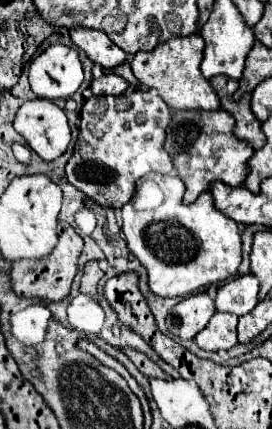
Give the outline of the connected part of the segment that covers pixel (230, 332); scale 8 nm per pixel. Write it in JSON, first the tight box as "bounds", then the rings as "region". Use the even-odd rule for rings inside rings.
{"bounds":[194,312,238,352],"region":[[[216,312],[206,324],[206,328],[194,340],[202,350],[214,350],[214,352],[230,350],[234,344],[238,344],[236,324],[238,318],[234,314]]]}

